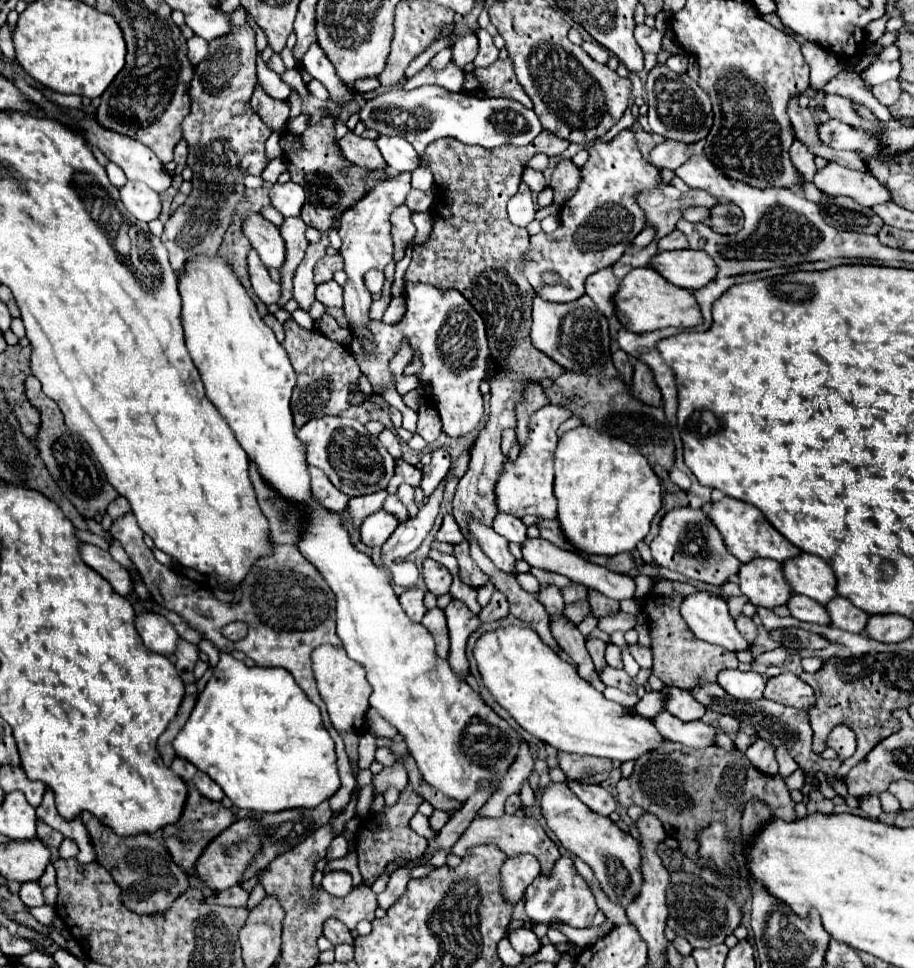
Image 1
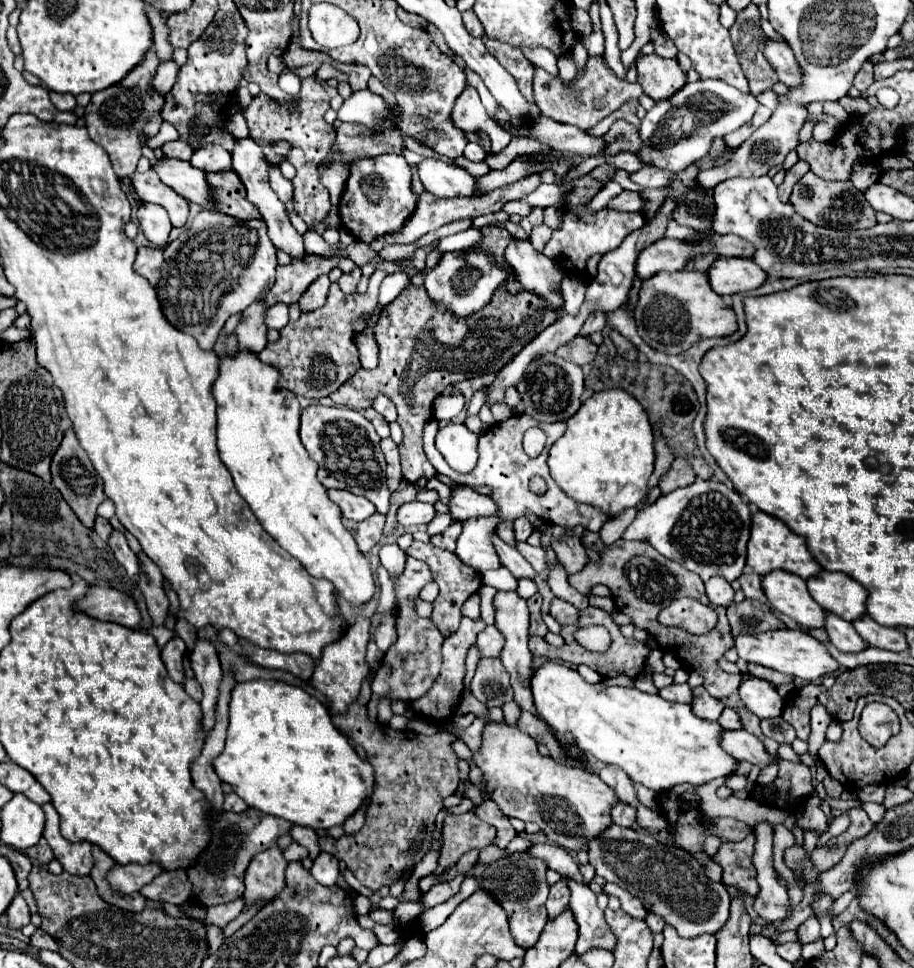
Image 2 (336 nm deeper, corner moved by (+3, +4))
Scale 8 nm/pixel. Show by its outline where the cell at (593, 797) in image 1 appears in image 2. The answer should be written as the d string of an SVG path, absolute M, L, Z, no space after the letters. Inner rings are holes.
M617 803L613 809L611 809L611 819L615 825L621 825L621 827L631 827L635 823L635 809L625 805L625 803Z

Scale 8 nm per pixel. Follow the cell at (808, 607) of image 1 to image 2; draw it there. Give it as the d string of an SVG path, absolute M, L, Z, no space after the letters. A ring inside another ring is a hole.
M827 613L825 617L825 631L829 633L829 641L845 653L855 653L867 647L867 643L859 637L859 633L855 631L855 627L851 623L847 623L845 619Z

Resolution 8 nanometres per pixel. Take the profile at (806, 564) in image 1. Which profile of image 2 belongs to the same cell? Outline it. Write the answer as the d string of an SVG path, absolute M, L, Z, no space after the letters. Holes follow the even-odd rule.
M823 569L819 575L807 579L807 589L825 611L845 621L865 615L867 591L845 573Z

